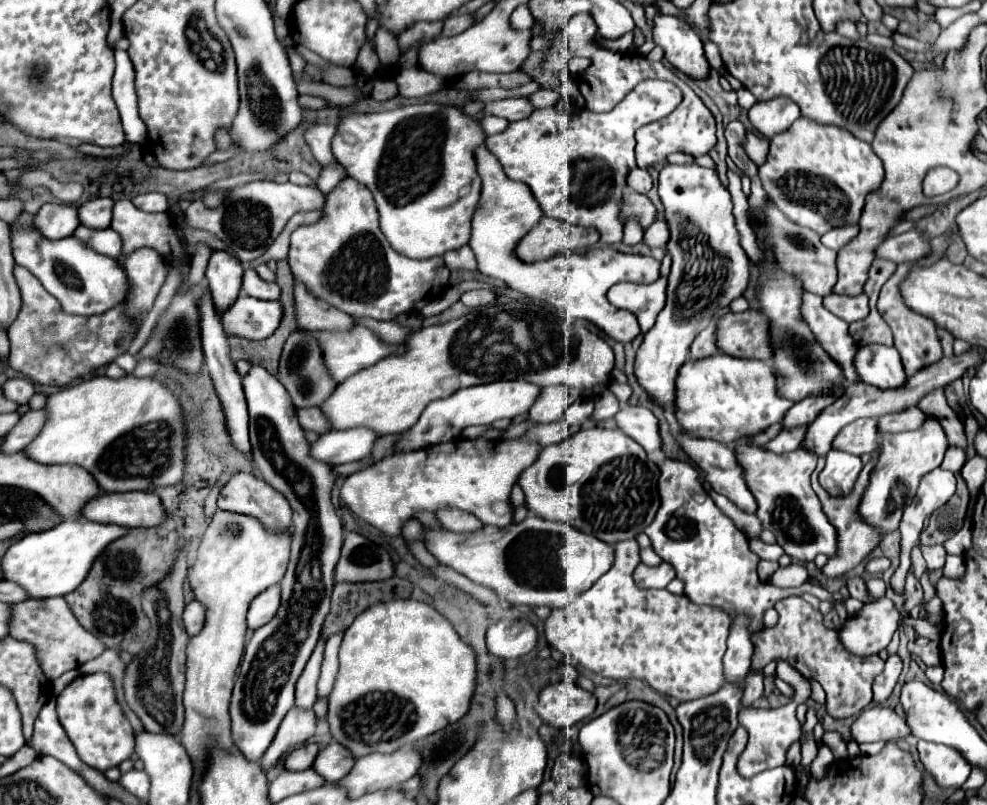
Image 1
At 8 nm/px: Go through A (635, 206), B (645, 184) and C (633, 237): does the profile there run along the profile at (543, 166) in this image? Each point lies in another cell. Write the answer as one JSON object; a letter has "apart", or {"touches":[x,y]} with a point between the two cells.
{"A":{"touches":[619,209]},"B":{"touches":[627,175]},"C":{"touches":[623,233]}}

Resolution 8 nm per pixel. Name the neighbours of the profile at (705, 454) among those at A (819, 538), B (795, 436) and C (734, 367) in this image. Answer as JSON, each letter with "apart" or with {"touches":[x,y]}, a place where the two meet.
{"A":{"touches":[744,479]},"B":"apart","C":{"touches":[705,438]}}

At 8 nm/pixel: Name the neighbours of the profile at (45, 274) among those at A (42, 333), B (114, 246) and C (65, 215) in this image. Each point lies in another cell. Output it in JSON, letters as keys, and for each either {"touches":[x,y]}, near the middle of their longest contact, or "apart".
{"A":{"touches":[58,300]},"B":{"touches":[92,248]},"C":{"touches":[47,237]}}

